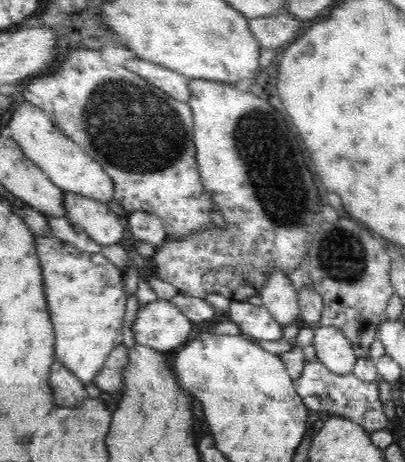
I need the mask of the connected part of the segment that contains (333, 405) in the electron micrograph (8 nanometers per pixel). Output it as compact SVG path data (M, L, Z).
M319 359L308 363L304 368L304 373L300 379L304 379L304 375L308 375L308 391L300 391L300 387L306 387L304 383L306 381L294 381L294 390L298 392L300 399L304 400L304 407L310 409L310 411L328 411L330 415L338 415L338 418L346 418L358 425L366 431L378 431L378 429L386 429L388 427L388 419L384 415L384 409L382 409L382 403L380 403L380 391L378 390L377 380L375 381L363 381L359 377L356 377L353 373L338 374L332 373Z

